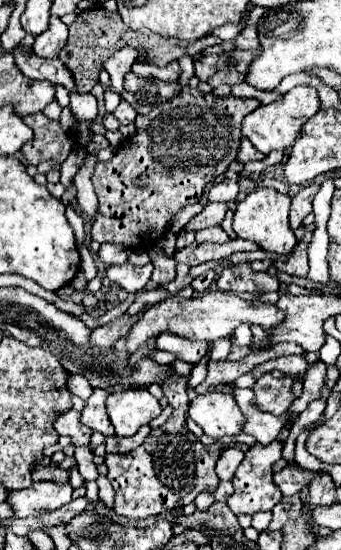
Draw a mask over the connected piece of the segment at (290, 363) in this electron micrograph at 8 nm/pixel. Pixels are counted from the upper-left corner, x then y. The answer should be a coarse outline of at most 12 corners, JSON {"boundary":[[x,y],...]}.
{"boundary":[[285,355],[257,365],[253,371],[279,369],[287,375],[301,375],[307,369],[303,355]]}

